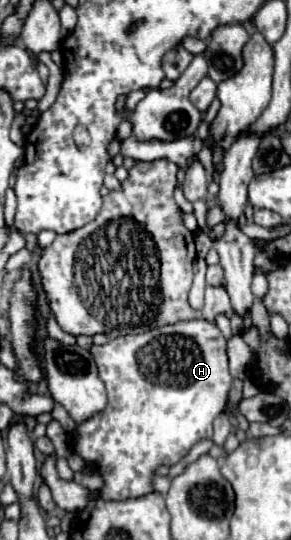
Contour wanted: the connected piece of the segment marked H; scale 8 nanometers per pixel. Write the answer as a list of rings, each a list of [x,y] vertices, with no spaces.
[[[189,320],[159,326],[143,334],[115,338],[103,346],[93,346],[91,354],[99,366],[99,376],[107,386],[109,402],[101,414],[77,426],[79,436],[73,450],[105,478],[105,486],[99,492],[105,500],[145,496],[153,492],[151,478],[155,476],[155,468],[163,464],[177,464],[193,444],[213,436],[213,420],[225,410],[227,394],[233,382],[227,366],[227,340],[215,324],[207,320]]]

